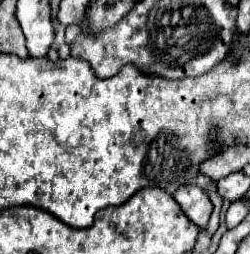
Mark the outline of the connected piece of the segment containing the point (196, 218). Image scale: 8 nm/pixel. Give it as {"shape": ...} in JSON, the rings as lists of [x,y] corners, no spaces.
{"shape":[[[183,185],[181,189],[177,189],[173,193],[173,197],[181,205],[183,213],[199,229],[205,229],[207,227],[207,221],[209,221],[211,211],[213,211],[213,203],[211,203],[209,195],[201,187],[197,187],[197,185]]]}

